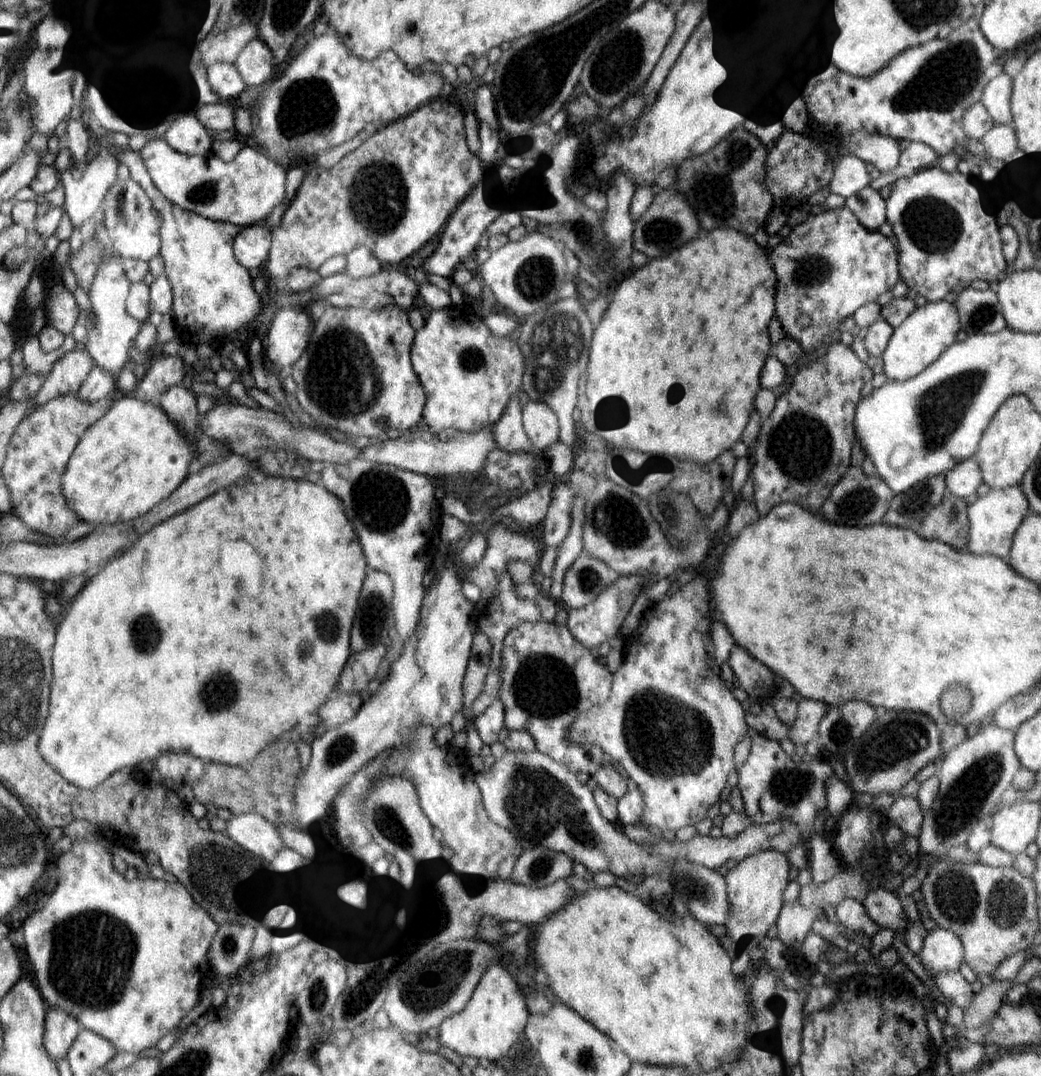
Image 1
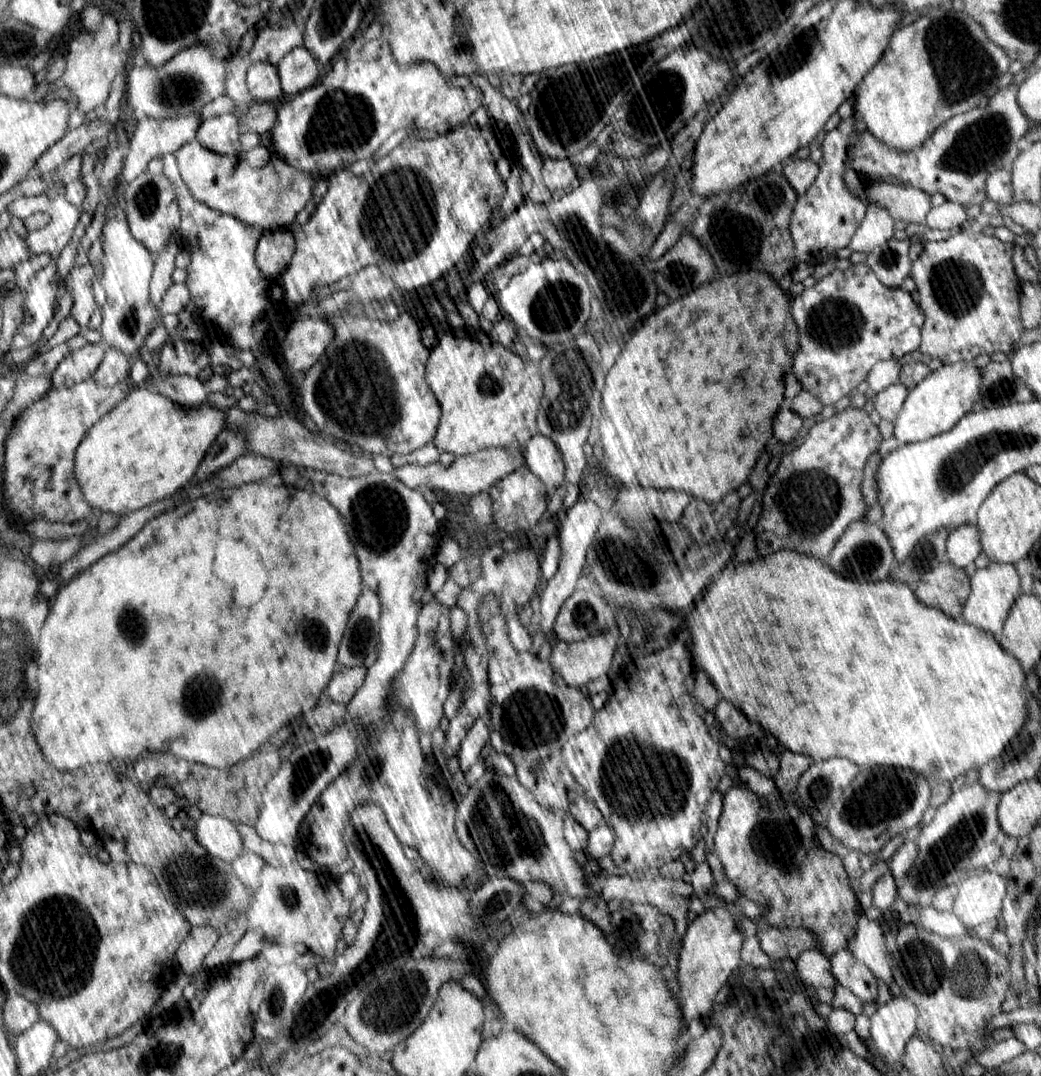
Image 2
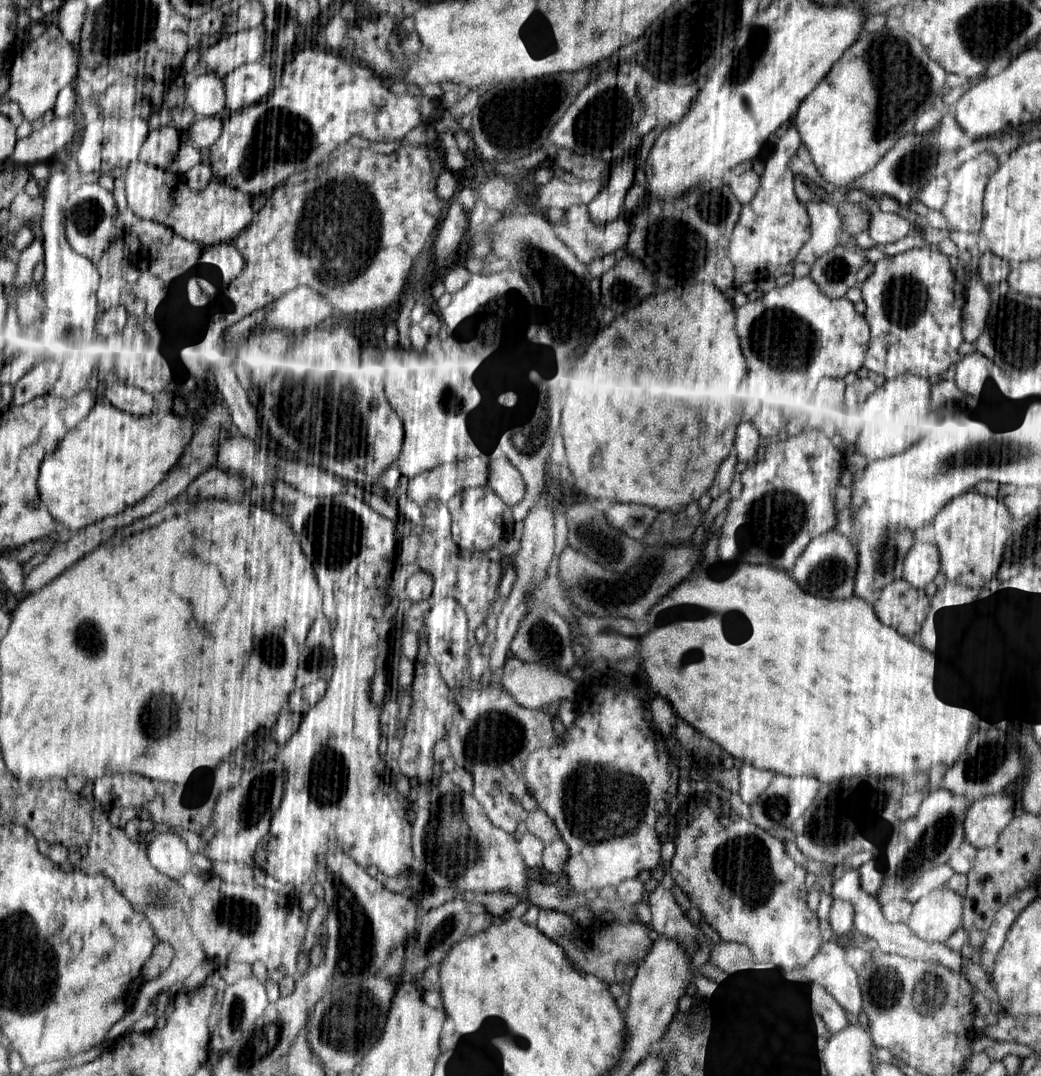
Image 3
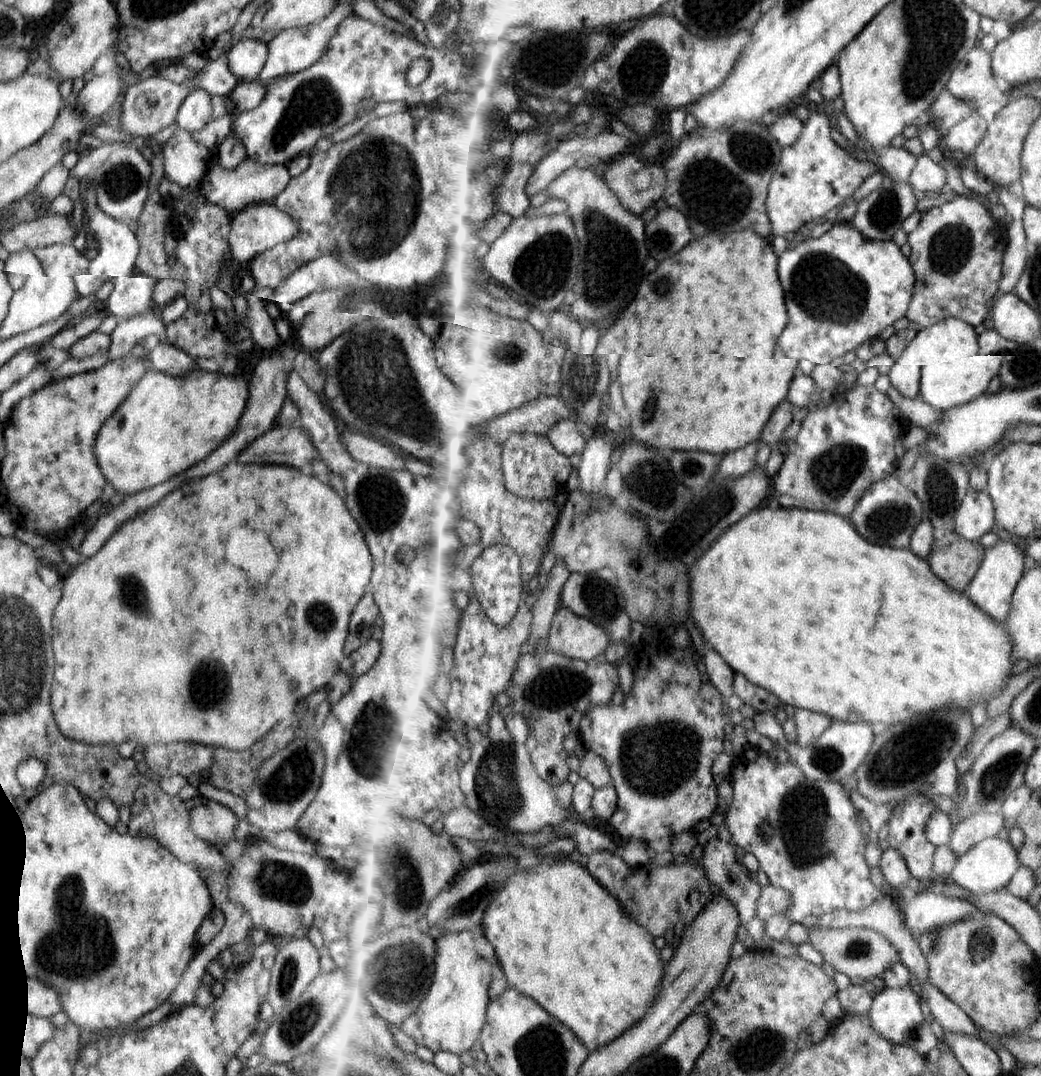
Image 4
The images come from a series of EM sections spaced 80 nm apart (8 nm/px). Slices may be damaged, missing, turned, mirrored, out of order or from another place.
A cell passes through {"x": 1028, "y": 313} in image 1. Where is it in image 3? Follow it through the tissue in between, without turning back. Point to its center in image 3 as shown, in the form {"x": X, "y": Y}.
{"x": 975, "y": 376}

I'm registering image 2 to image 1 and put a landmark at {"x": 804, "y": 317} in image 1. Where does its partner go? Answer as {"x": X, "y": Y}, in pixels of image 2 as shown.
{"x": 821, "y": 371}

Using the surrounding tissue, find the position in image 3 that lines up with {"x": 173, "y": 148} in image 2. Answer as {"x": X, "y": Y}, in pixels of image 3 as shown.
{"x": 118, "y": 165}

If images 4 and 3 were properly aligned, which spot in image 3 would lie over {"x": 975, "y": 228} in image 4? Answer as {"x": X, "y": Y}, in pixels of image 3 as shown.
{"x": 932, "y": 281}

